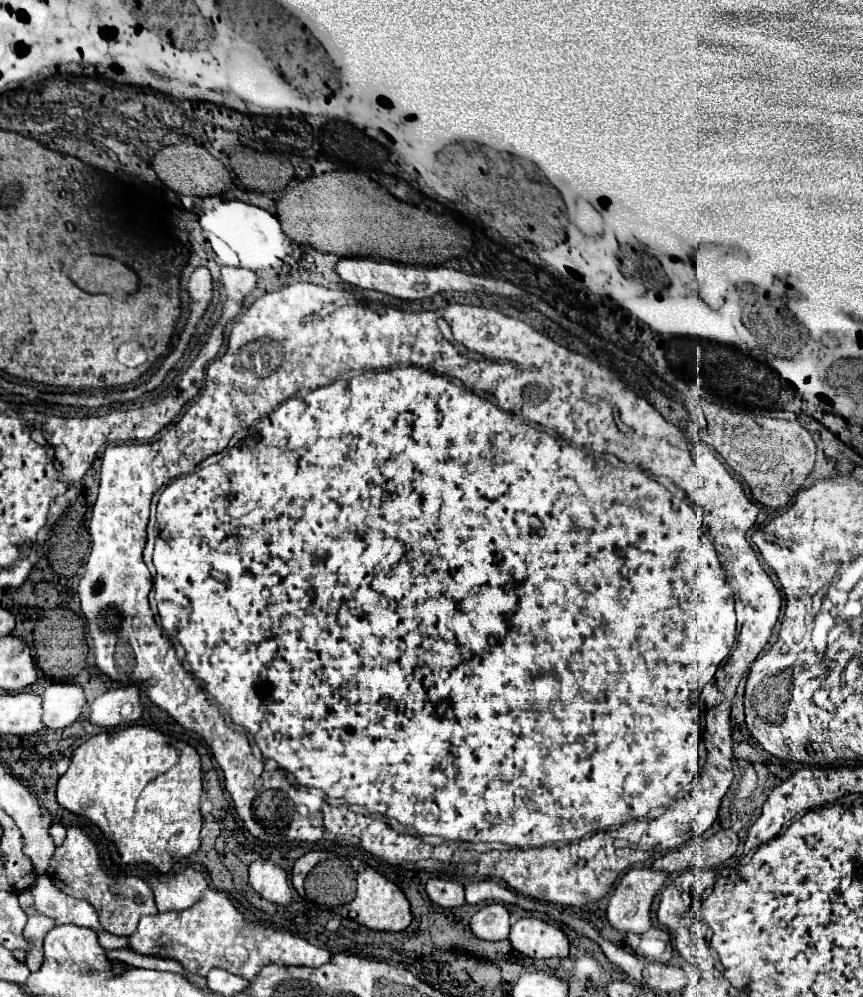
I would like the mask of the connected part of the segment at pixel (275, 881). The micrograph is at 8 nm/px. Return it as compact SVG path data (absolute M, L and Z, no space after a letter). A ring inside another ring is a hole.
M268 860L250 864L250 884L266 900L274 904L290 904L292 890L288 886L288 872Z

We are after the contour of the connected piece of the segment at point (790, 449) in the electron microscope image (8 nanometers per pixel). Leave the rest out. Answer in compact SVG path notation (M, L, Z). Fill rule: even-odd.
M702 402L702 412L708 418L704 442L714 446L726 464L748 482L754 500L770 508L788 506L814 468L816 446L812 434L796 420L740 414L712 402Z

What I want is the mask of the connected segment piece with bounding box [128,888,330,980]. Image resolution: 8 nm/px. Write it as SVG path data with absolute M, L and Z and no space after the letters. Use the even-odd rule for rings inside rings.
M212 888L202 894L200 904L194 904L194 908L144 916L138 924L138 930L128 938L128 942L130 948L138 954L178 960L186 972L194 972L200 976L206 976L212 968L224 968L230 974L252 980L266 964L282 962L286 966L314 968L330 960L328 950L314 946L296 934L242 920L242 914L230 902L228 894Z

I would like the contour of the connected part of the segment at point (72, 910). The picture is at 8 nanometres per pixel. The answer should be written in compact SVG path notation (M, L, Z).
M38 876L32 894L36 910L44 916L54 918L56 924L74 924L102 932L96 910L86 900L76 900L68 894L62 894L48 876Z

